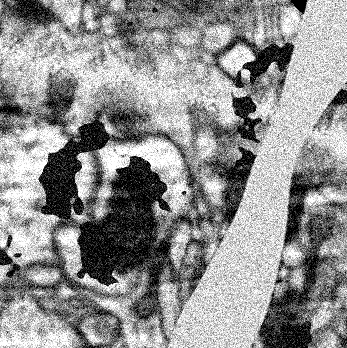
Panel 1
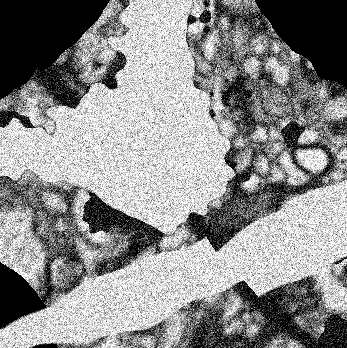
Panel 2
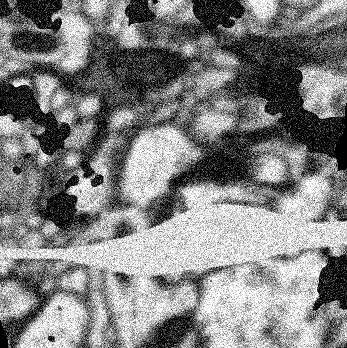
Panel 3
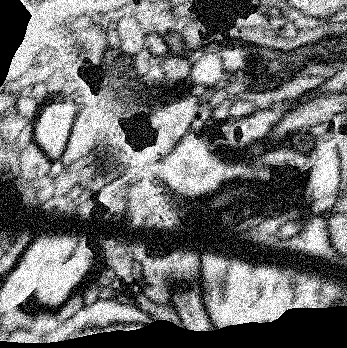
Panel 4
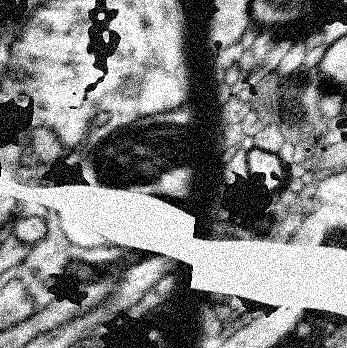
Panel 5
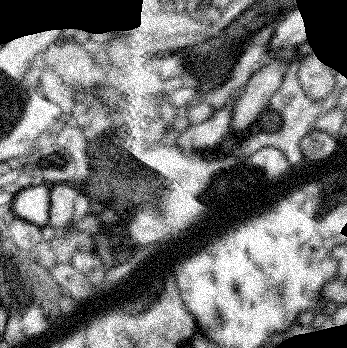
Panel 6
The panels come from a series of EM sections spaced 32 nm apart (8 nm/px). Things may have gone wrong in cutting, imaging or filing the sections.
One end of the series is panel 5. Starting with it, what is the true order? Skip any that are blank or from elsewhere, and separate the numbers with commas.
5, 4, 6, 1, 2, 3

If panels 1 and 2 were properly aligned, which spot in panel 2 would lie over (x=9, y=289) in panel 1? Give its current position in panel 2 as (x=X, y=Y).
(x=18, y=198)

